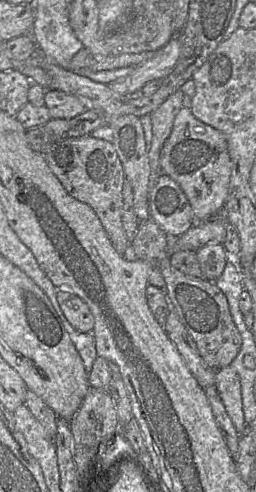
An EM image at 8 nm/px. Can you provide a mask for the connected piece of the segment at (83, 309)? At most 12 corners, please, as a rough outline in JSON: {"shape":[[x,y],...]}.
{"shape":[[68,289],[56,296],[69,323],[92,333],[94,317],[87,304]]}

